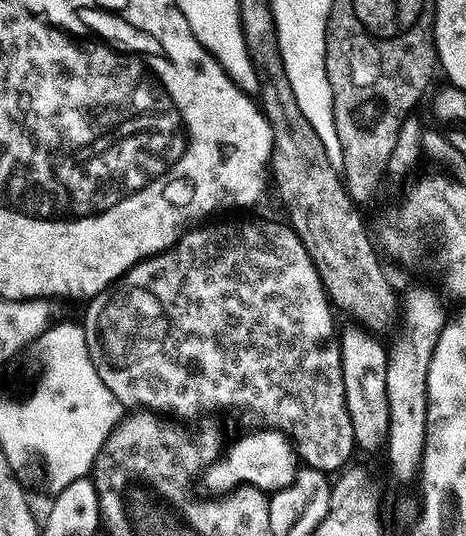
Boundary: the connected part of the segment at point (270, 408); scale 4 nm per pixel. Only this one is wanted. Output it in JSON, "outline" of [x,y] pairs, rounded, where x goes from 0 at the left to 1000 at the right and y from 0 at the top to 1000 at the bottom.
{"outline":[[[530,410],[524,418],[453,418],[442,422],[421,422],[399,433],[393,442],[350,470],[341,470],[335,478],[320,479],[273,506],[270,511],[258,515],[247,528],[234,532],[223,545],[212,545],[204,552],[193,554],[185,562],[187,576],[178,582],[174,603],[182,616],[182,646],[191,653],[191,668],[200,675],[200,683],[208,690],[208,698],[217,698],[217,713],[225,713],[225,720],[234,720],[234,728],[242,728],[242,735],[255,744],[258,754],[273,765],[313,765],[324,772],[348,772],[361,769],[367,776],[427,776],[433,769],[479,769],[485,761],[506,761],[513,769],[532,769],[547,784],[558,784],[562,797],[573,802],[588,802],[607,808],[633,834],[639,856],[648,860],[661,873],[678,873],[682,881],[704,884],[725,882],[730,877],[747,871],[753,843],[764,841],[762,819],[758,817],[758,795],[749,787],[749,772],[740,757],[740,713],[736,711],[736,692],[732,690],[732,660],[727,659],[727,636],[723,632],[723,612],[719,619],[719,597],[710,591],[715,584],[715,569],[702,556],[702,545],[693,539],[689,519],[680,511],[680,504],[672,496],[672,489],[663,481],[663,474],[655,466],[655,459],[646,451],[646,444],[627,429],[622,416],[605,414],[597,418],[590,410]]]}

